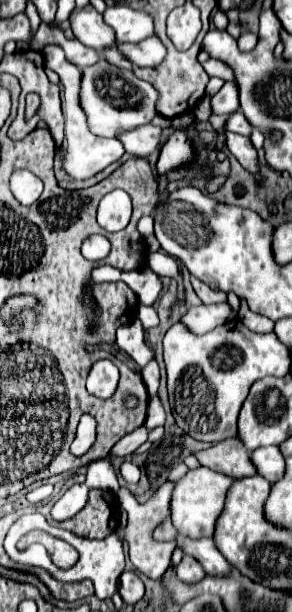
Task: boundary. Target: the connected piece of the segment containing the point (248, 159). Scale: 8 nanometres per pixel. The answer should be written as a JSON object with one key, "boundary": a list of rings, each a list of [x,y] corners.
{"boundary":[[[226,131],[226,145],[228,145],[230,153],[232,153],[248,171],[252,171],[252,173],[258,171],[258,167],[256,167],[258,155],[256,155],[256,149],[252,147],[252,143],[250,143],[248,137]]]}

